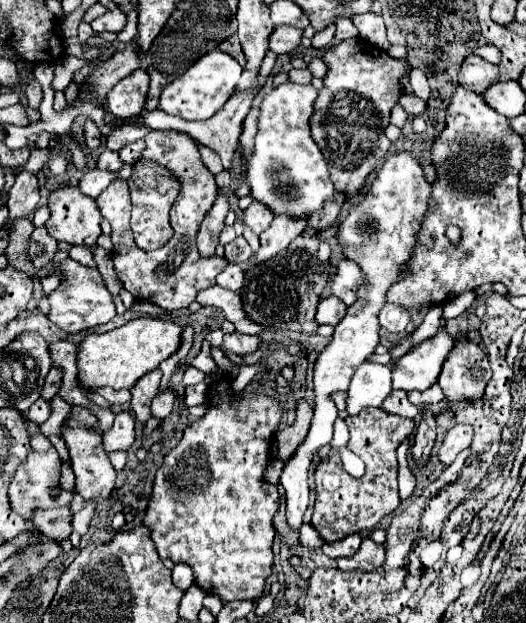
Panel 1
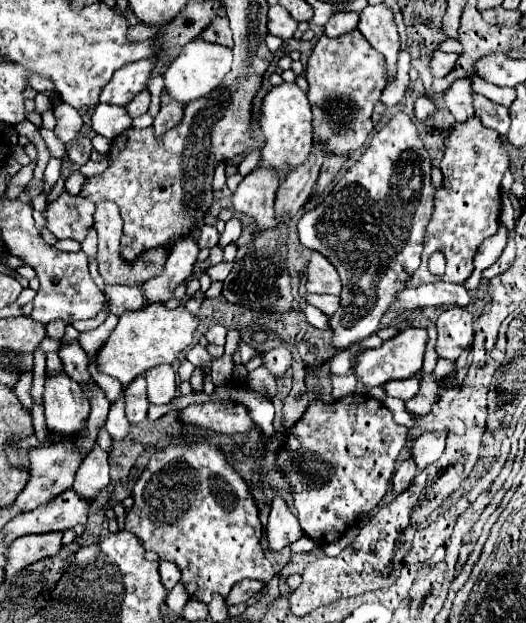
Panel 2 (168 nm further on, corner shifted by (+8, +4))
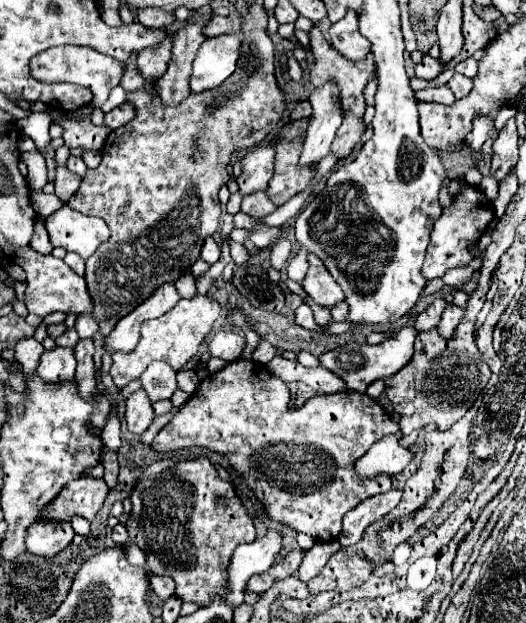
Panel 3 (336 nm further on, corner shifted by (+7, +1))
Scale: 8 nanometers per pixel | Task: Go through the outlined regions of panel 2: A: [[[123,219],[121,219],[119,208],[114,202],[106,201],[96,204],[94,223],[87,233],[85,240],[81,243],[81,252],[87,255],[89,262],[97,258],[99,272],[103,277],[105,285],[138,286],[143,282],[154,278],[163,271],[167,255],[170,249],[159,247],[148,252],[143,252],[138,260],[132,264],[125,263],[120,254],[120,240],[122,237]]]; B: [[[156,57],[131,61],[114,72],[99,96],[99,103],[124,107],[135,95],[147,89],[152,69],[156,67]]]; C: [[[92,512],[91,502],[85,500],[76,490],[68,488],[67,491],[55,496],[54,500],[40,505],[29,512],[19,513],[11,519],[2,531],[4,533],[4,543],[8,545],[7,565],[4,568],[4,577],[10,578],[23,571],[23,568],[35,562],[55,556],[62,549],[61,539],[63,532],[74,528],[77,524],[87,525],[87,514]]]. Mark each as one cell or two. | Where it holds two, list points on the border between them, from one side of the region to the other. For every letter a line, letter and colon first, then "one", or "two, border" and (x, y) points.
A: two, border (93, 227), (97, 238), (96, 256)
B: one
C: two, border (63, 531), (56, 530), (20, 535), (8, 545)

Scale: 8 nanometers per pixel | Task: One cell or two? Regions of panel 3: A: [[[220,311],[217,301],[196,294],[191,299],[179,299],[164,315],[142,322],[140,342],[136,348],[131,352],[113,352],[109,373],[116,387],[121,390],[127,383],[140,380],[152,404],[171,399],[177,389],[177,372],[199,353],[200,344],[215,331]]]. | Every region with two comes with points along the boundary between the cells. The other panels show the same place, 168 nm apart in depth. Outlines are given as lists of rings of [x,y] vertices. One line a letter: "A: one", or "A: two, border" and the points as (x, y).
A: two, border (177, 371), (167, 362), (155, 360), (141, 373), (139, 379)

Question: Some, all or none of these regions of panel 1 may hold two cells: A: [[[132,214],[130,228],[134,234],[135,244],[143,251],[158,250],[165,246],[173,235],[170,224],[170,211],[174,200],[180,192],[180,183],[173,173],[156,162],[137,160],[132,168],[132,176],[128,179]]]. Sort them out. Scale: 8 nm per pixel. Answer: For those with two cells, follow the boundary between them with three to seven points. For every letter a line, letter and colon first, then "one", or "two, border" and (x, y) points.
A: one

